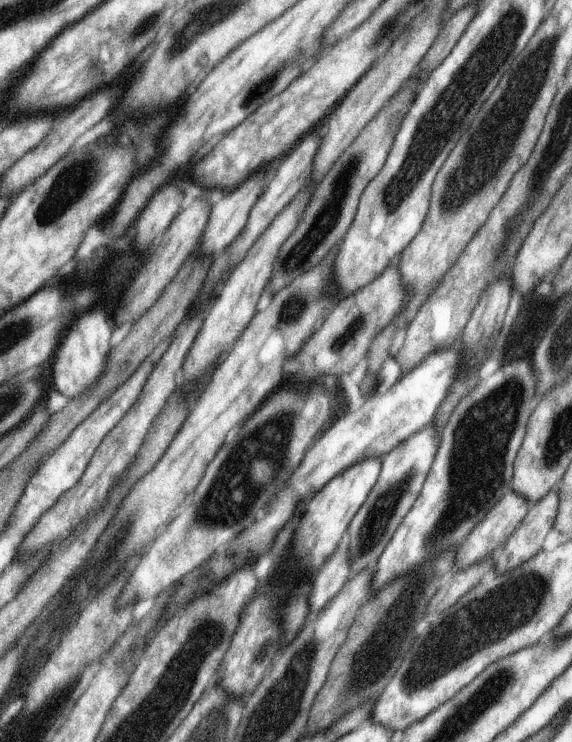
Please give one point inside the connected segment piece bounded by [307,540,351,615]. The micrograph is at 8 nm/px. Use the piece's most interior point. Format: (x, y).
(334, 574)

